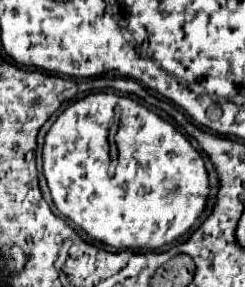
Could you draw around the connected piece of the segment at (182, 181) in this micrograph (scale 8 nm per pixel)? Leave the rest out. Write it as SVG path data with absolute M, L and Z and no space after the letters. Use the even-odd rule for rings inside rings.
M98 92L72 102L46 134L42 158L44 176L58 212L80 226L90 238L116 250L164 248L184 236L208 204L210 182L200 152L170 122L128 96ZM116 112L120 112L120 124L114 136L118 156L112 160L108 130Z

